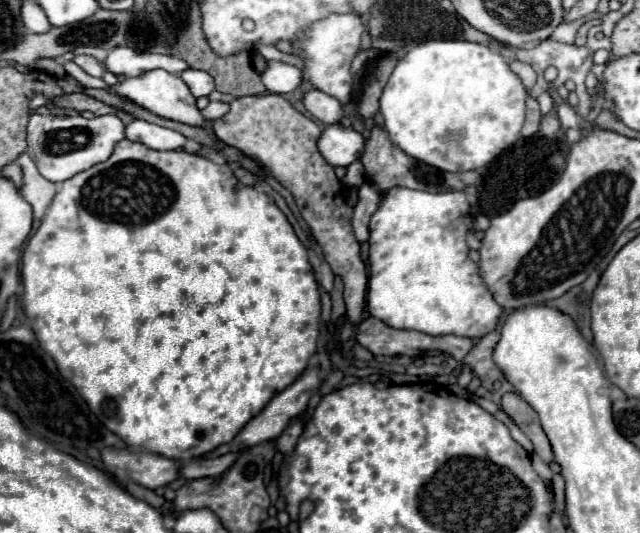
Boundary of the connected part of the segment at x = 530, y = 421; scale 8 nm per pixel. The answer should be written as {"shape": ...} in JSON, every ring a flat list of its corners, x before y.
{"shape":[[515,392,503,394,501,408,503,408,505,414,525,432,525,436,533,442,535,454,537,454,545,464,551,464,551,462,553,462,551,444,549,444,549,438,545,436,545,432,543,432,543,428,541,428,541,424,539,424,537,412,535,412,519,394,515,394]]}

